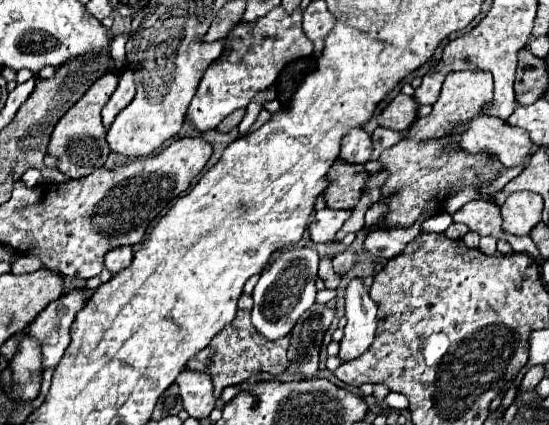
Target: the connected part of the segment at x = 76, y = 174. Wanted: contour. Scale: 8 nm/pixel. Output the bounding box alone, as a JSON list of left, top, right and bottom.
[49,72,117,178]

